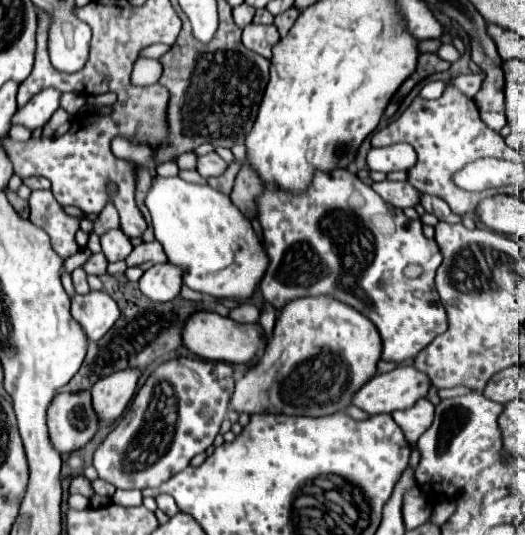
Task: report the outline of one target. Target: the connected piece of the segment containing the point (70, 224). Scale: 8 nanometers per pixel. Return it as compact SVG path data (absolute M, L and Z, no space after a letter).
M50 190L32 192L28 220L50 236L52 248L60 258L68 258L80 250L74 240L74 234L78 230L78 218L64 214L62 206L56 202Z

